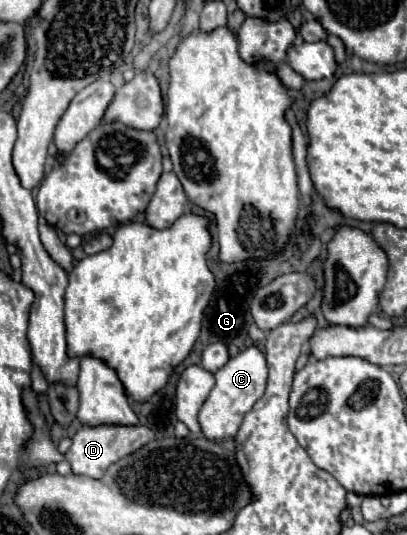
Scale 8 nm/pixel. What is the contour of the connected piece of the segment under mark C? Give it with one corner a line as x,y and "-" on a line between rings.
253,344
241,350
235,358
231,358
219,372
215,372
215,386
199,410
199,424
203,436
209,440
233,438
239,430
243,416
253,408
253,404
263,396
267,386
267,360
265,354

